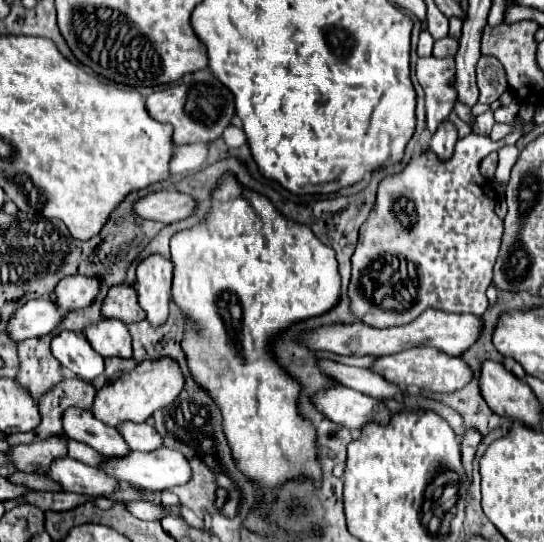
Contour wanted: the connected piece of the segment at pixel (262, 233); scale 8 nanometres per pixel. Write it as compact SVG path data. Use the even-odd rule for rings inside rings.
M225 172L219 180L217 186L211 190L211 208L205 216L205 220L201 220L197 226L187 228L187 230L179 230L177 234L173 234L171 238L171 262L173 262L173 300L175 304L181 306L181 310L189 316L189 332L187 338L183 338L183 350L187 354L189 360L189 368L197 380L197 384L201 388L205 388L207 392L211 392L211 398L215 398L219 402L219 408L223 410L223 428L225 434L229 438L229 446L235 454L235 460L239 462L239 468L243 470L243 474L247 474L247 478L251 478L253 482L257 482L263 492L265 492L265 500L271 502L273 500L273 488L279 486L281 482L285 482L287 478L295 478L295 476L311 476L315 478L315 482L321 480L321 468L317 464L317 448L315 448L315 428L311 424L307 424L307 420L303 420L295 408L297 404L297 396L299 396L299 384L287 376L277 362L273 360L273 356L269 354L269 338L281 330L285 330L291 322L303 320L303 318L311 318L311 316L319 316L323 312L327 312L331 306L335 306L335 302L339 302L339 286L341 286L341 278L337 272L337 260L335 260L335 252L325 246L313 232L309 226L293 222L289 218L285 218L269 198L265 198L263 194L245 188L235 174Z

